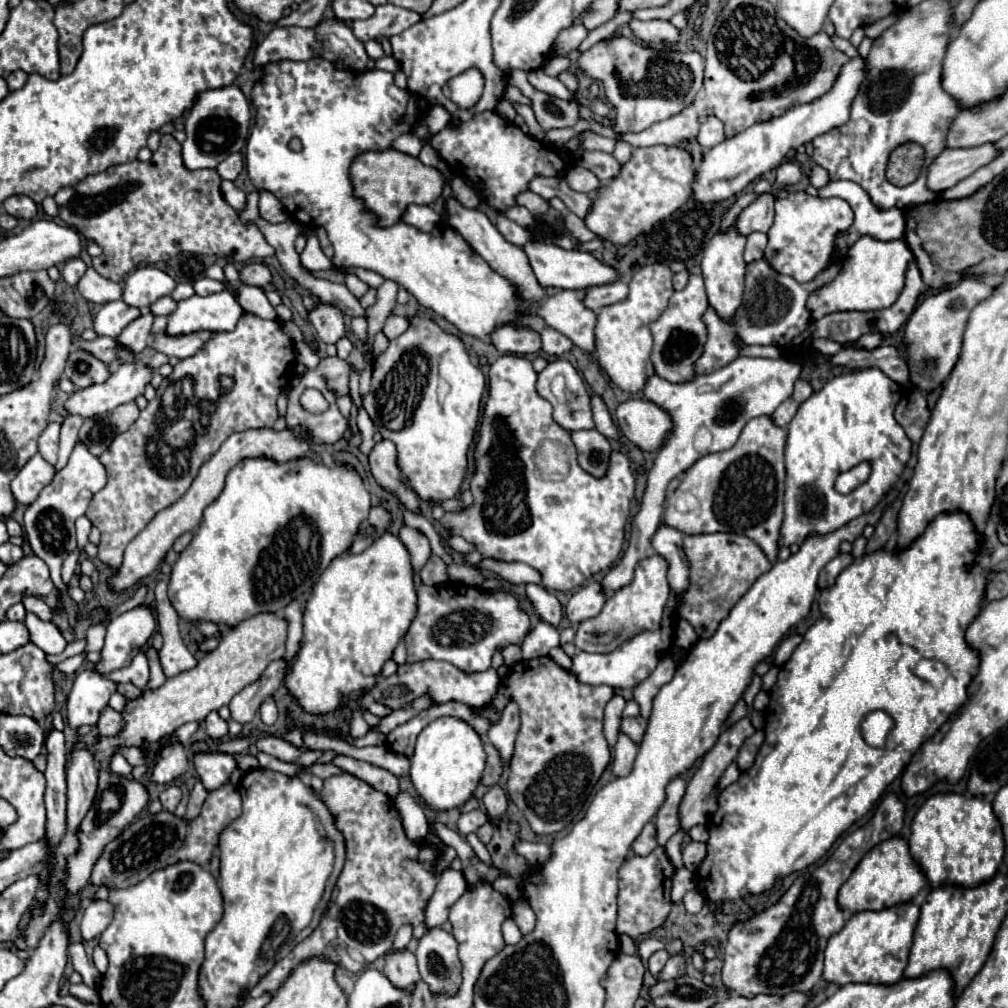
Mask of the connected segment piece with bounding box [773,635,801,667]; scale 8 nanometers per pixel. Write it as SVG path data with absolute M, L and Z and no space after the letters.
M789 635L789 637L785 637L781 643L779 643L779 647L777 647L777 651L775 651L775 665L783 665L789 657L791 657L791 653L793 653L793 649L797 647L801 643L801 635Z

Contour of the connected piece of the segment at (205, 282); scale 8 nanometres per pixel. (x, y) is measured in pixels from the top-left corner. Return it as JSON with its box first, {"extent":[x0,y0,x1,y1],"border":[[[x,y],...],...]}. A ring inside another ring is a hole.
{"extent":[193,277,227,295],"border":[[[201,277],[201,279],[197,279],[193,283],[193,289],[195,289],[195,295],[211,295],[211,293],[223,291],[227,287],[221,281],[215,281],[215,279],[209,279],[209,277]]]}

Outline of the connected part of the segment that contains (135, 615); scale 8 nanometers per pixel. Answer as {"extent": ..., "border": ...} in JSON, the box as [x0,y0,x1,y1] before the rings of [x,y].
{"extent":[95,607,155,673],"border":[[[135,607],[123,615],[113,617],[107,625],[105,645],[101,649],[101,659],[95,663],[95,671],[111,673],[127,667],[135,653],[147,645],[155,629],[155,617],[145,607]]]}

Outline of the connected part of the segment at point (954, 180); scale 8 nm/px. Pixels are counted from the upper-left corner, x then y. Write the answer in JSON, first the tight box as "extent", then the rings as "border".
{"extent":[927,143,999,193],"border":[[[991,143],[969,149],[943,149],[943,153],[927,167],[927,189],[941,193],[957,185],[961,179],[987,165],[997,153],[999,151]]]}

